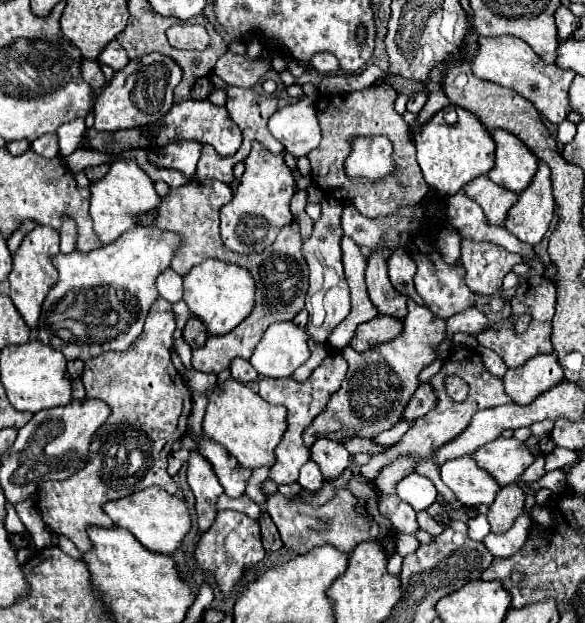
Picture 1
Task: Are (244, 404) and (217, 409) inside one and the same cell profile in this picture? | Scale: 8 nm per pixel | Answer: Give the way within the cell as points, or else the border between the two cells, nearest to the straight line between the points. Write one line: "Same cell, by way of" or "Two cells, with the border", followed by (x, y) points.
Same cell, by way of (230, 405)

